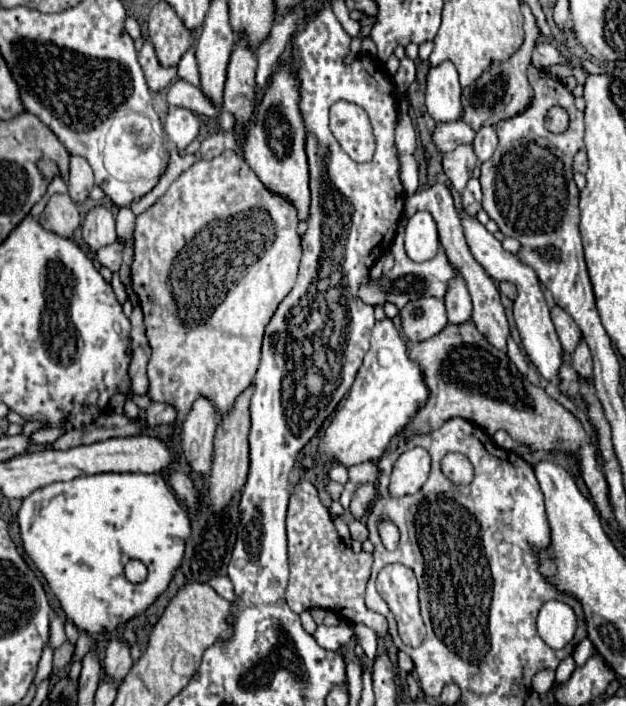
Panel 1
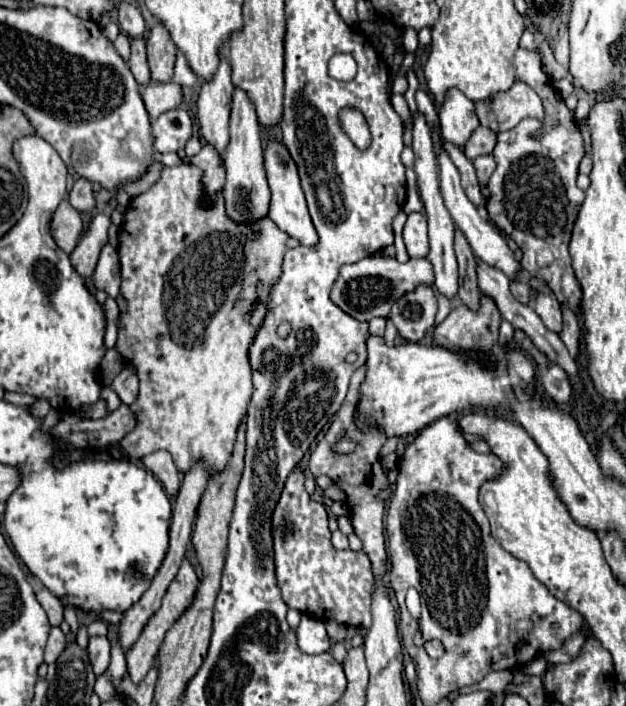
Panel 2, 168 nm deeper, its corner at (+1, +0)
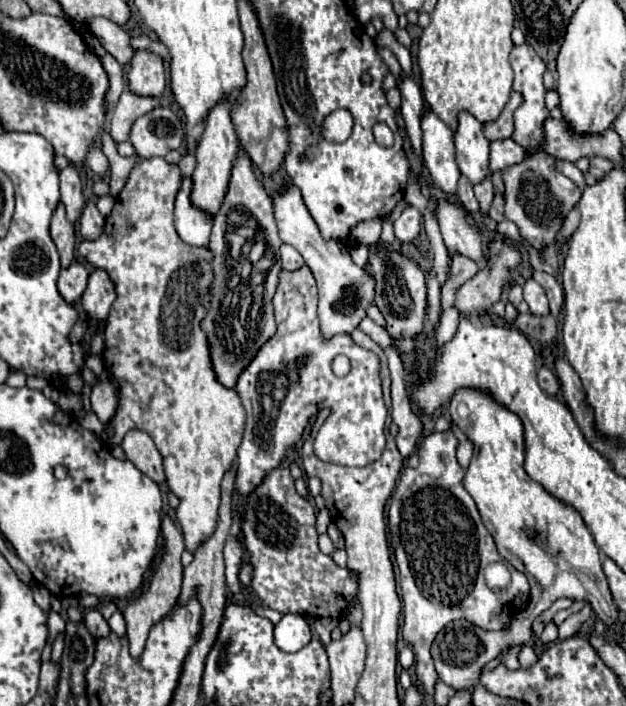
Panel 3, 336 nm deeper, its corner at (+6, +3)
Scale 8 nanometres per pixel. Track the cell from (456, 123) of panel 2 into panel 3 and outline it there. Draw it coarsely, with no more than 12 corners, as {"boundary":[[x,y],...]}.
{"boundary":[[471,114],[459,116],[455,154],[471,186],[489,174],[489,140]]}

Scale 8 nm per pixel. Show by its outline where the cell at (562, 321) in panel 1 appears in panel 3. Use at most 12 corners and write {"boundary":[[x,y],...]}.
{"boundary":[[533,278],[525,282],[523,292],[535,316],[547,316],[545,290]]}

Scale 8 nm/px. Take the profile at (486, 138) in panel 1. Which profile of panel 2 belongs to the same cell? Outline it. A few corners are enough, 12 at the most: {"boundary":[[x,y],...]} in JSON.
{"boundary":[[480,155],[474,159],[480,185],[486,185],[496,169],[494,155]]}

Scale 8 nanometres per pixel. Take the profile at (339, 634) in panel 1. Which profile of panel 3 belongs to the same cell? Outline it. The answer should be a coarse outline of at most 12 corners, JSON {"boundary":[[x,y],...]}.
{"boundary":[[283,614],[273,626],[279,650],[297,652],[311,640],[303,616]]}

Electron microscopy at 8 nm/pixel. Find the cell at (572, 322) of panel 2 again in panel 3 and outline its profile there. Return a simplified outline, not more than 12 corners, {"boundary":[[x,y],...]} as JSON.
{"boundary":[[535,270],[533,278],[545,288],[551,314],[563,306],[563,286],[555,276]]}

